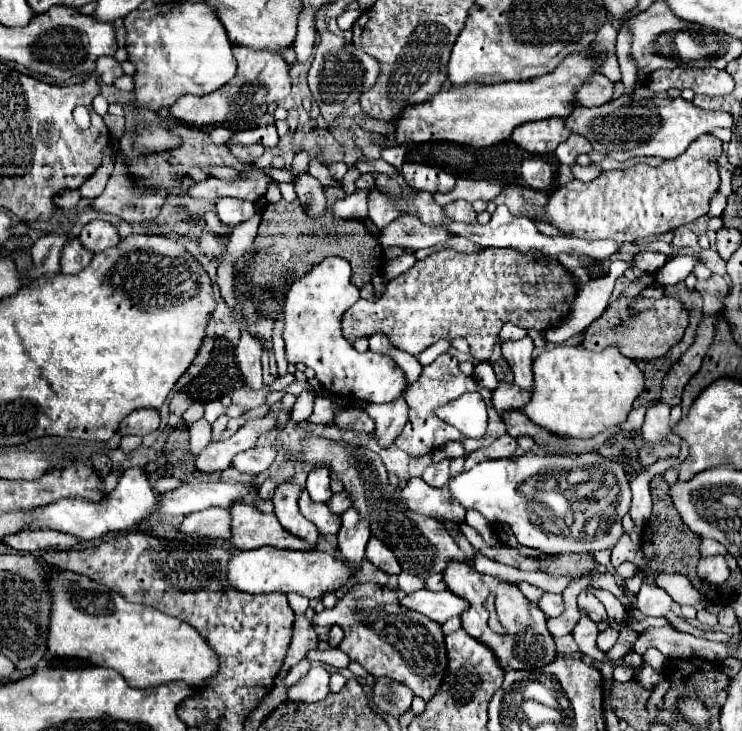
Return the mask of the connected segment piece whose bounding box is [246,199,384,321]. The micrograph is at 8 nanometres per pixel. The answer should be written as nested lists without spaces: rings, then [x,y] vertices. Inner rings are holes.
[[[280,199],[278,203],[268,203],[262,209],[262,221],[254,239],[254,249],[256,253],[248,263],[246,275],[250,281],[250,289],[258,291],[258,297],[252,297],[256,307],[272,321],[278,319],[278,297],[284,297],[282,291],[288,287],[290,281],[294,281],[296,273],[306,273],[308,265],[318,263],[328,255],[338,255],[352,265],[352,283],[356,287],[362,287],[364,283],[370,283],[374,275],[380,273],[384,253],[376,237],[366,233],[362,221],[336,221],[332,213],[310,217],[298,199],[294,199],[292,203]],[[268,245],[272,245],[272,249],[268,249]]]

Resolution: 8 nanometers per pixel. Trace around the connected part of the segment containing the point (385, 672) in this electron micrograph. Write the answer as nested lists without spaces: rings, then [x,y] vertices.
[[[356,583],[338,601],[338,605],[334,609],[324,609],[322,613],[315,614],[312,624],[314,626],[340,625],[344,629],[344,639],[340,643],[340,649],[352,661],[360,663],[374,677],[390,677],[394,681],[402,681],[404,685],[408,685],[414,691],[414,695],[422,697],[424,701],[428,701],[436,693],[436,689],[440,687],[440,681],[444,679],[446,649],[444,649],[444,635],[442,635],[440,625],[420,613],[412,613],[412,611],[404,609],[396,599],[396,591],[392,591],[388,587],[380,587],[374,583]]]

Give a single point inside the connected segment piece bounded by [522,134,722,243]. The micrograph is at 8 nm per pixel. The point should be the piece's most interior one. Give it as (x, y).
(629, 204)

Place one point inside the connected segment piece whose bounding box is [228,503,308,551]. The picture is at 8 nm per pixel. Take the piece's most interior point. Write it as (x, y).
(250, 529)

